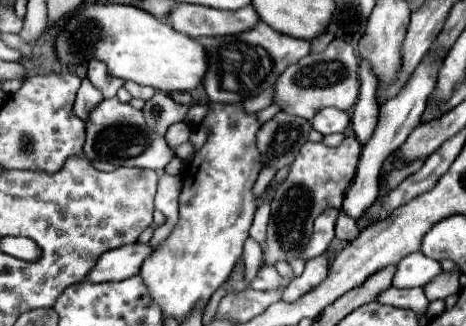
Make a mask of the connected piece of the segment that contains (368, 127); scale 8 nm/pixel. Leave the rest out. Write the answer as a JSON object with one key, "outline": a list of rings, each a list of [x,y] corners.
{"outline":[[[361,58],[359,64],[359,100],[355,104],[353,116],[351,116],[351,126],[355,132],[355,138],[361,144],[367,144],[367,140],[373,136],[377,116],[379,116],[379,104],[375,100],[375,90],[377,90],[377,80],[375,74],[371,72],[371,66]]]}

